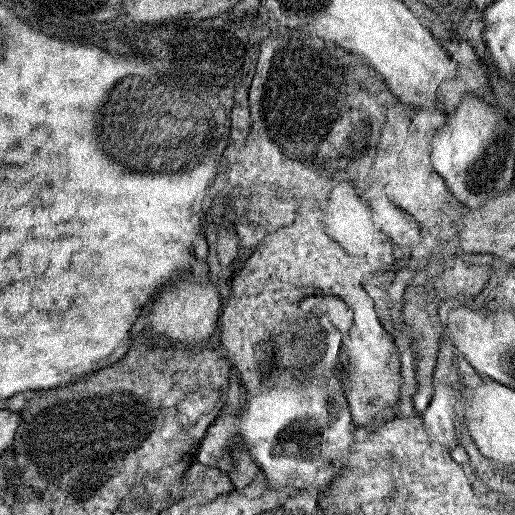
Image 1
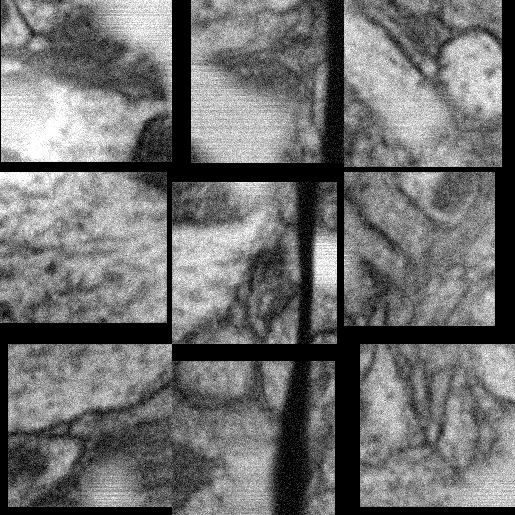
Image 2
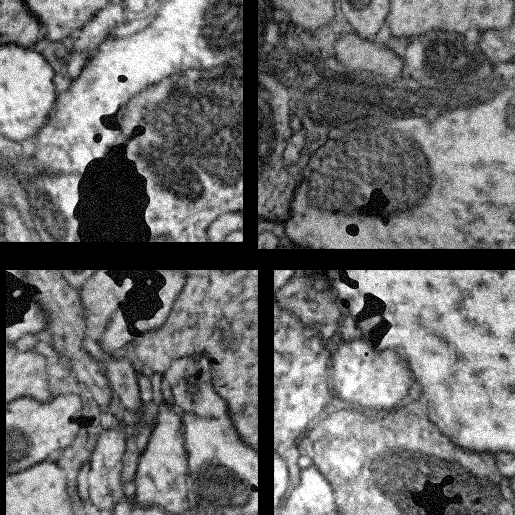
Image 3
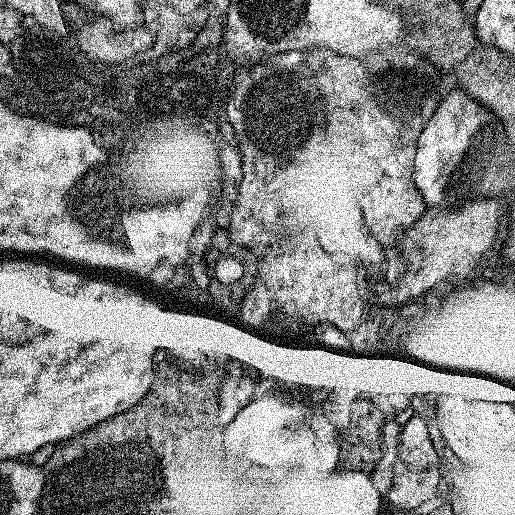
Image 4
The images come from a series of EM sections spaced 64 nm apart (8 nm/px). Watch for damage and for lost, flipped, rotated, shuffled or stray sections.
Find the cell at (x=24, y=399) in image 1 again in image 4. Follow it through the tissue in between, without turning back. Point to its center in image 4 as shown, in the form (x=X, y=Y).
(x=41, y=457)

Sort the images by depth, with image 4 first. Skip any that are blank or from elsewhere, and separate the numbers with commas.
4, 1, 2, 3

